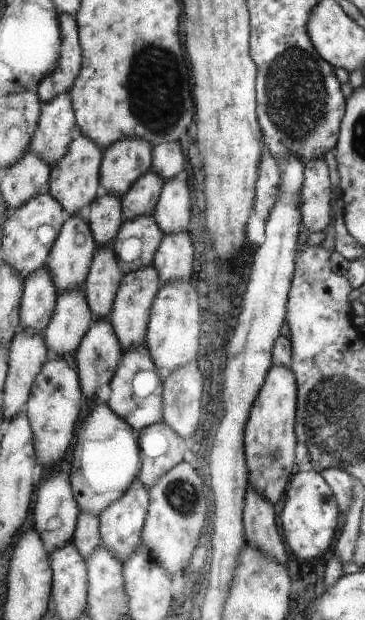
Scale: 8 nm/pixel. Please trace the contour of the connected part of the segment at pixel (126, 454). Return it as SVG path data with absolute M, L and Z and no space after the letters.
M107 403L95 406L83 420L77 442L73 448L73 460L67 466L72 490L80 511L99 515L115 502L120 501L124 494L139 478L143 468L143 455L139 444L139 433L121 420Z

